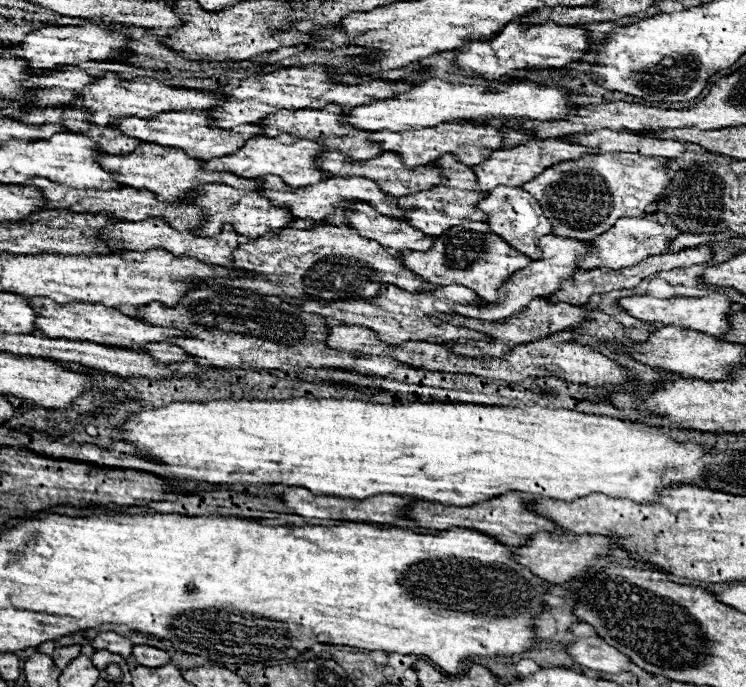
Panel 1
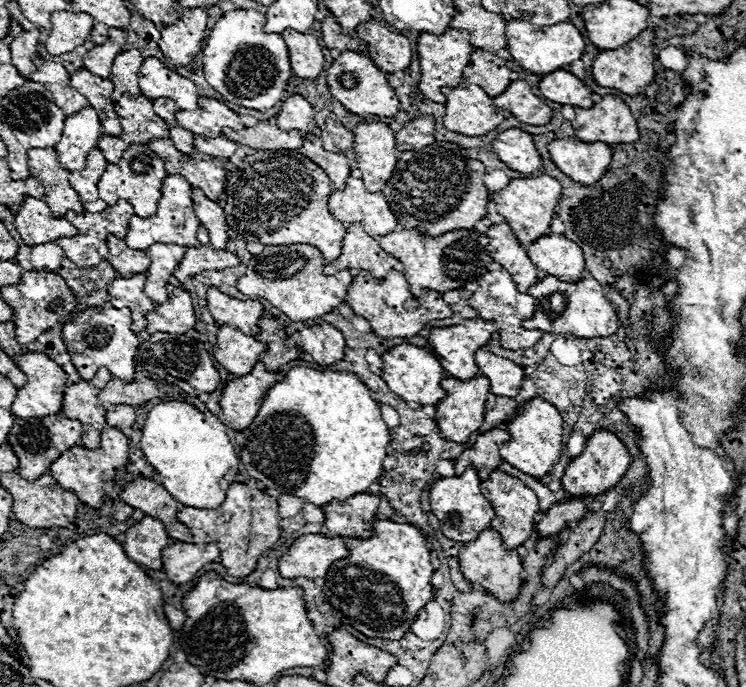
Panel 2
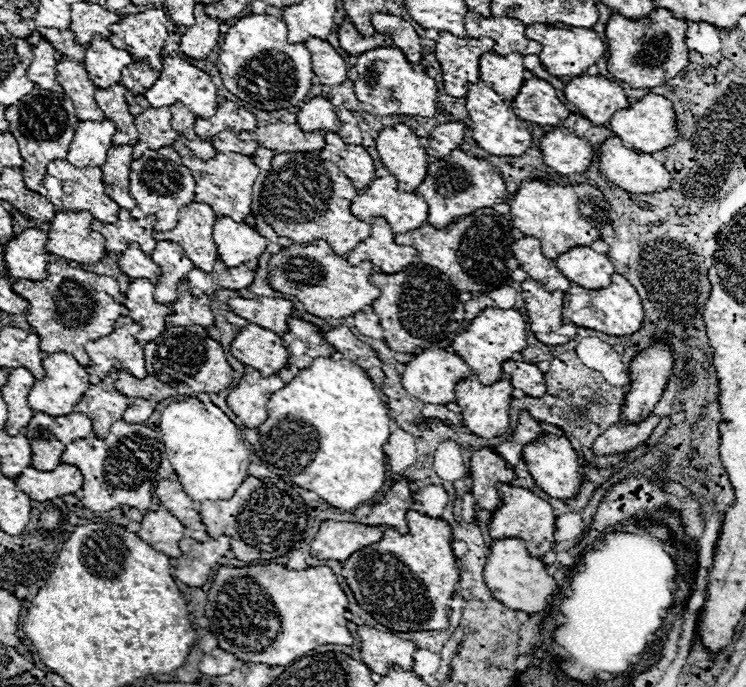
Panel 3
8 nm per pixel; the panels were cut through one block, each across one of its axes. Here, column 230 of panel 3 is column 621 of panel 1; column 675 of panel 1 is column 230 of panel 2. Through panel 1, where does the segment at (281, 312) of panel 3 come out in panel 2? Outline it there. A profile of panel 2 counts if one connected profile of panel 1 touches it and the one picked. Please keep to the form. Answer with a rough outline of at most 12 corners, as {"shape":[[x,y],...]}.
{"shape":[[210,288],[208,310],[220,326],[260,332],[264,306]]}

